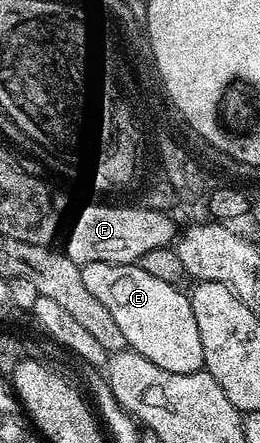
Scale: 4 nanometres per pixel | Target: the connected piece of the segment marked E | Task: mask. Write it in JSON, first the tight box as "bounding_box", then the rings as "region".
{"bounding_box":[81,262,203,374],"region":[[[89,262],[81,267],[81,282],[85,282],[89,294],[113,314],[113,322],[121,326],[121,334],[125,334],[130,351],[139,352],[149,358],[149,362],[177,374],[189,374],[203,368],[201,338],[186,291],[179,292],[183,290],[176,285],[145,274],[138,263]]]}

